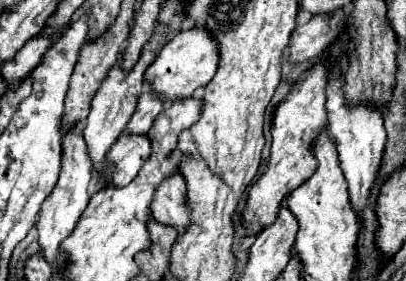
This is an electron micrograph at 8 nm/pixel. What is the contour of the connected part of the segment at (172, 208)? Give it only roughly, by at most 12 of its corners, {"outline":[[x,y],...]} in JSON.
{"outline":[[181,173],[163,181],[151,205],[155,221],[185,231],[191,225]]}

